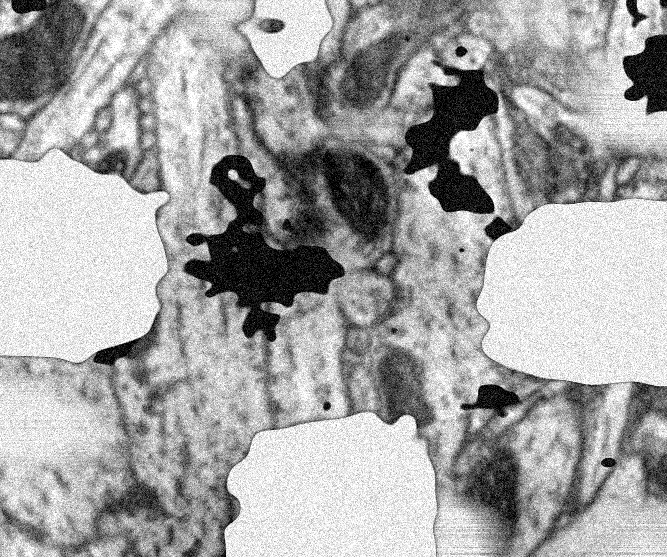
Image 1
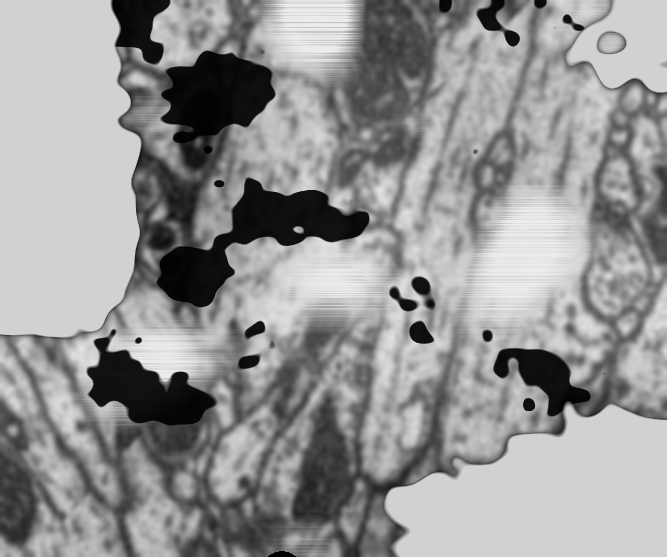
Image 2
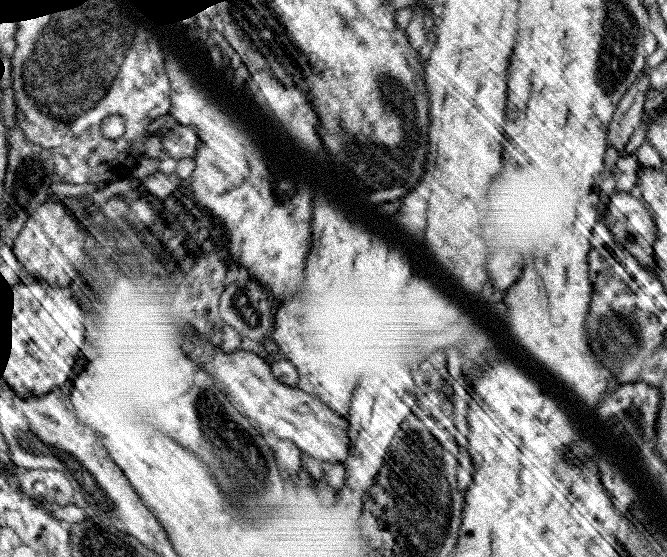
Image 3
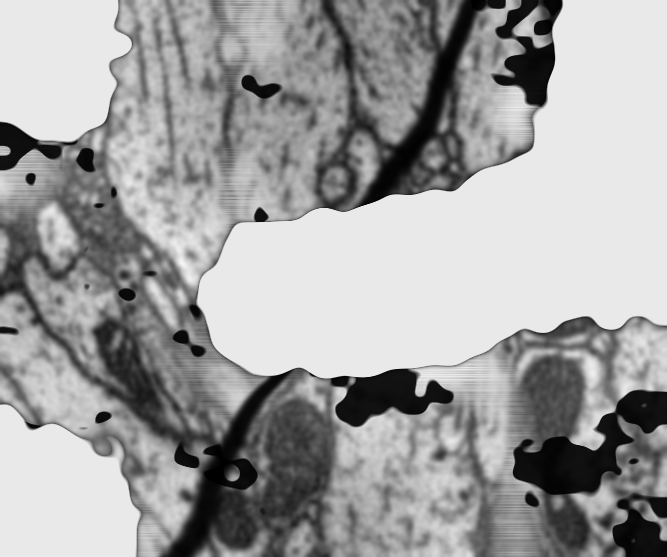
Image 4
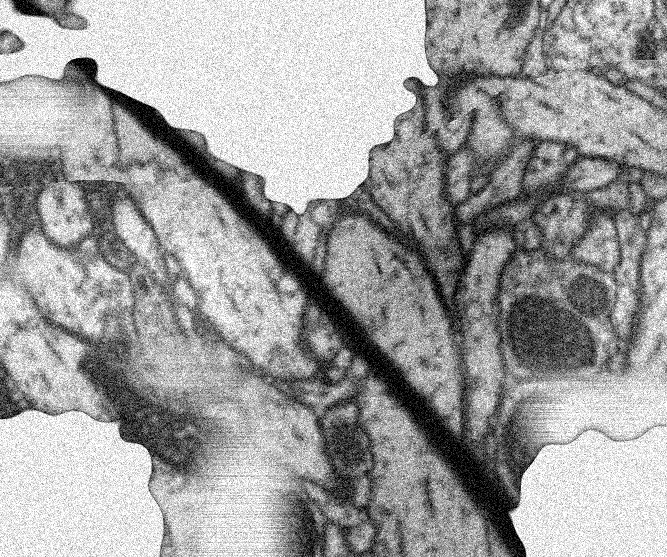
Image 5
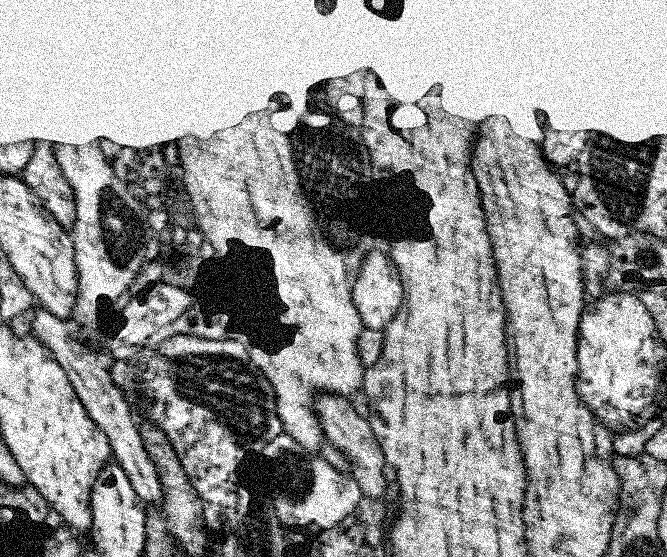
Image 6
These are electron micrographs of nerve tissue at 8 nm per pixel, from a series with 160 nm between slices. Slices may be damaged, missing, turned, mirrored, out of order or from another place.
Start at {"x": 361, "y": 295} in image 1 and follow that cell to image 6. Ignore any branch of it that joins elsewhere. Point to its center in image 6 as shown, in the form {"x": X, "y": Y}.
{"x": 378, "y": 293}

